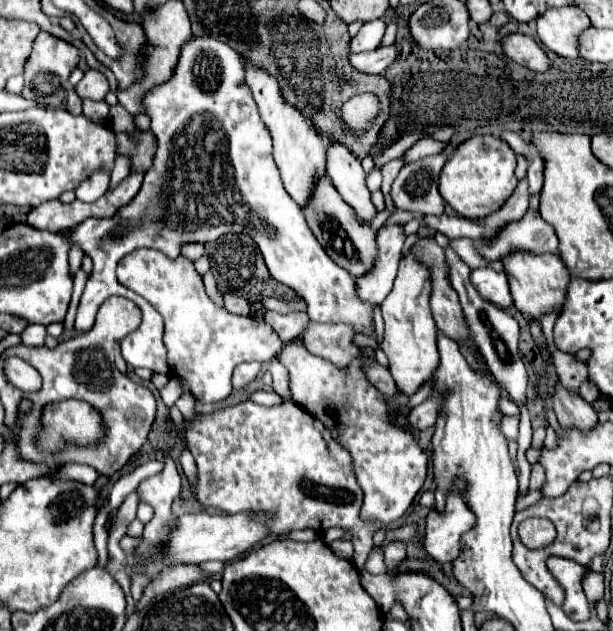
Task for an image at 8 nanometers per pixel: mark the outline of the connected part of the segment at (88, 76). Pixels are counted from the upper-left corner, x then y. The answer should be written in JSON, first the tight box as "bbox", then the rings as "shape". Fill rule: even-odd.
{"bbox":[75,69,109,101],"shape":[[[89,69],[85,73],[85,77],[75,85],[75,93],[81,99],[97,99],[97,101],[101,101],[107,91],[109,91],[107,79],[103,77],[103,73],[93,71],[93,69]]]}

